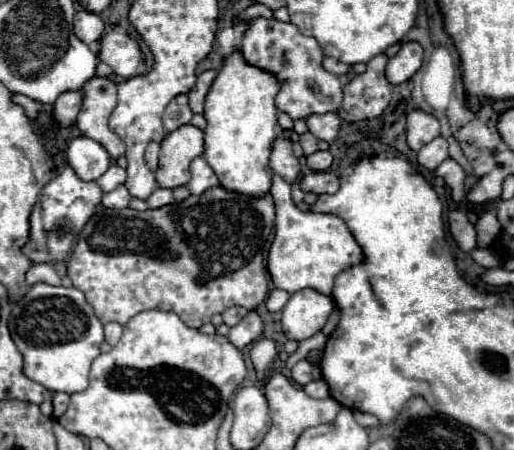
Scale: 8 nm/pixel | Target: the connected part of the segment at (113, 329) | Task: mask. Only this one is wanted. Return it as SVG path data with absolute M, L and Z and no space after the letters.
M108 322L104 326L104 334L106 334L106 342L110 346L114 346L120 340L120 336L122 336L122 326L118 322Z

